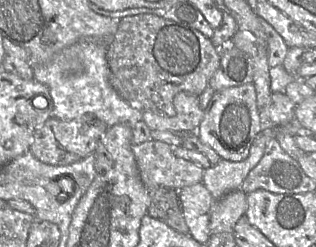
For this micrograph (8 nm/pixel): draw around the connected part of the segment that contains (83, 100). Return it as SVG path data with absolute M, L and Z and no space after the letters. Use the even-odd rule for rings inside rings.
M79 41L78 43L62 49L54 58L45 65L33 67L34 79L48 87L54 106L51 117L60 120L69 121L80 117L95 117L103 121L108 127L120 123L132 125L143 120L143 111L137 106L130 104L122 99L109 82L110 69L106 60L108 44L96 41ZM80 58L83 62L84 69L81 74L72 75L65 71L65 64L68 60Z

